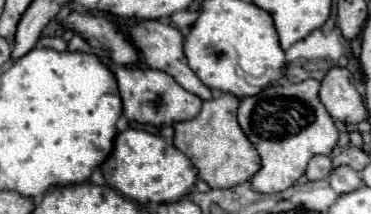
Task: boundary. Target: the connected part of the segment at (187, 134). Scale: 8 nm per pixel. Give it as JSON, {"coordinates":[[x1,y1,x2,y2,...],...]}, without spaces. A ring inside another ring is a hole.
{"coordinates":[[223,93,211,101,203,101,203,109,193,121,173,125,175,147,193,161,199,169,199,179,203,179,211,189,233,189,235,185,249,181,261,169,257,149,253,149,251,141,237,125,237,105,237,97]]}

